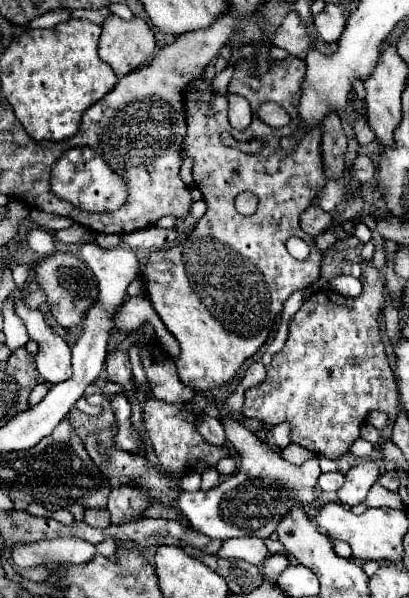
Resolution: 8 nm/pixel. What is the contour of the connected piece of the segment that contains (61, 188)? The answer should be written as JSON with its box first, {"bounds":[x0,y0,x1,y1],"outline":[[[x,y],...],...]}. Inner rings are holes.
{"bounds":[49,147,127,213],"outline":[[[75,147],[61,155],[61,159],[51,169],[49,179],[51,191],[75,207],[89,213],[111,213],[117,211],[127,199],[127,183],[121,175],[109,169],[107,161],[91,147]]]}

